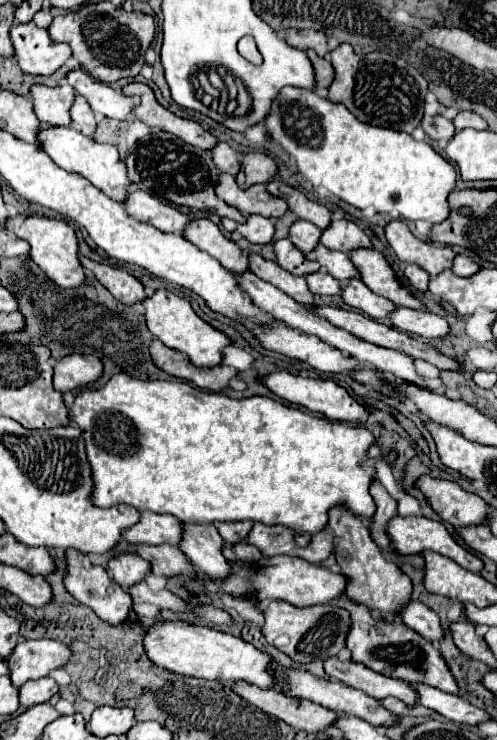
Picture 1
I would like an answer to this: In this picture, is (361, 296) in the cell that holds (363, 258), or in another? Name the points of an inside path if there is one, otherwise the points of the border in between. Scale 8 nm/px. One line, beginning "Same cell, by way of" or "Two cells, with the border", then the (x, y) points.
Two cells, with the border (360, 278), (373, 293), (389, 299), (396, 307)

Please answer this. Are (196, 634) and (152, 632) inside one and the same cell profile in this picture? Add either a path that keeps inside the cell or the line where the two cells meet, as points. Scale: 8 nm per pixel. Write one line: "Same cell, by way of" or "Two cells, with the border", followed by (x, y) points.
Same cell, by way of (174, 635)

